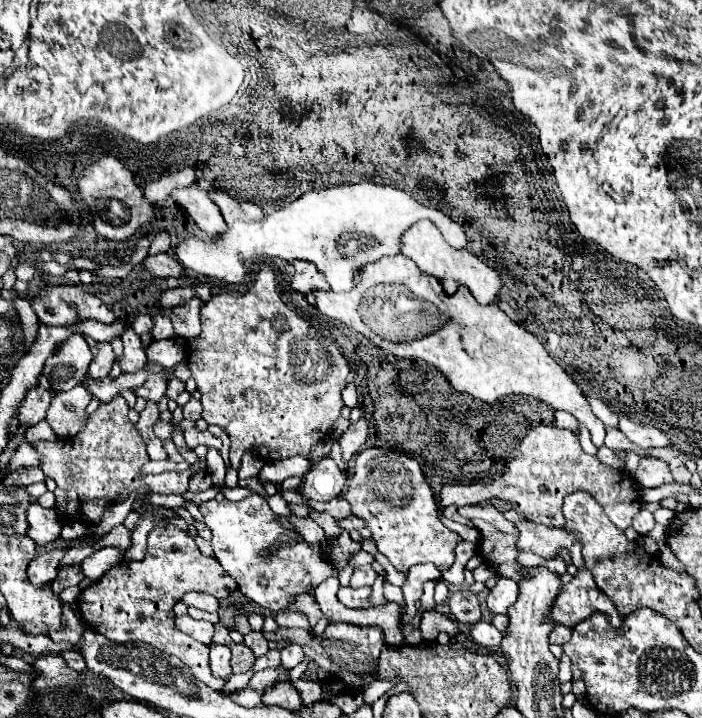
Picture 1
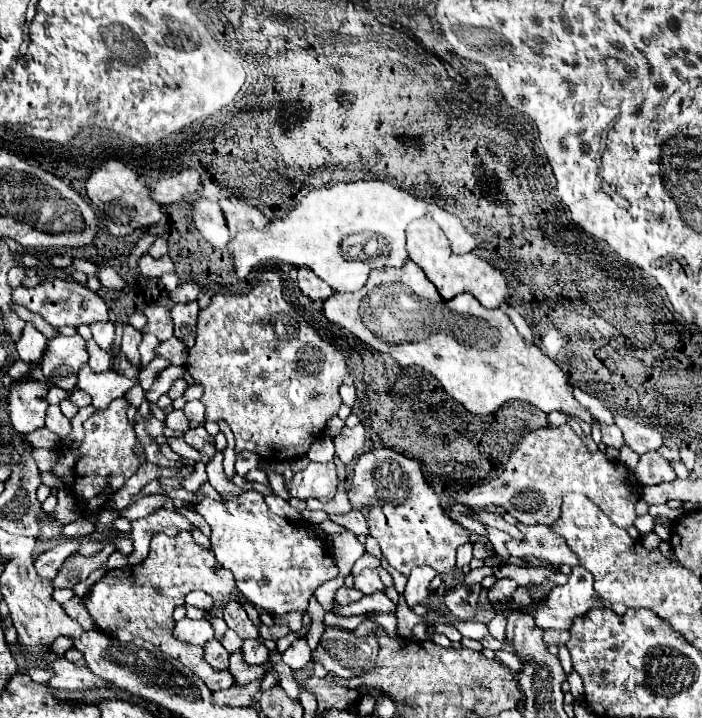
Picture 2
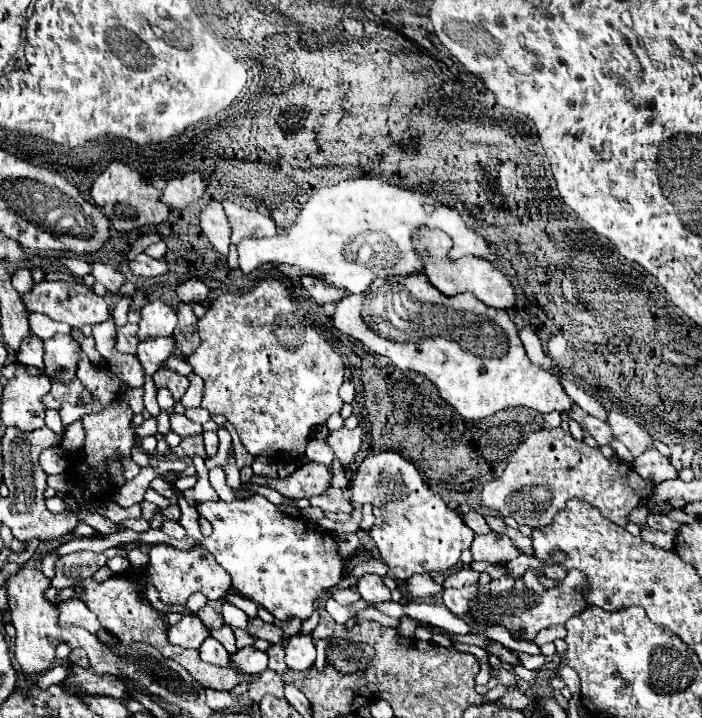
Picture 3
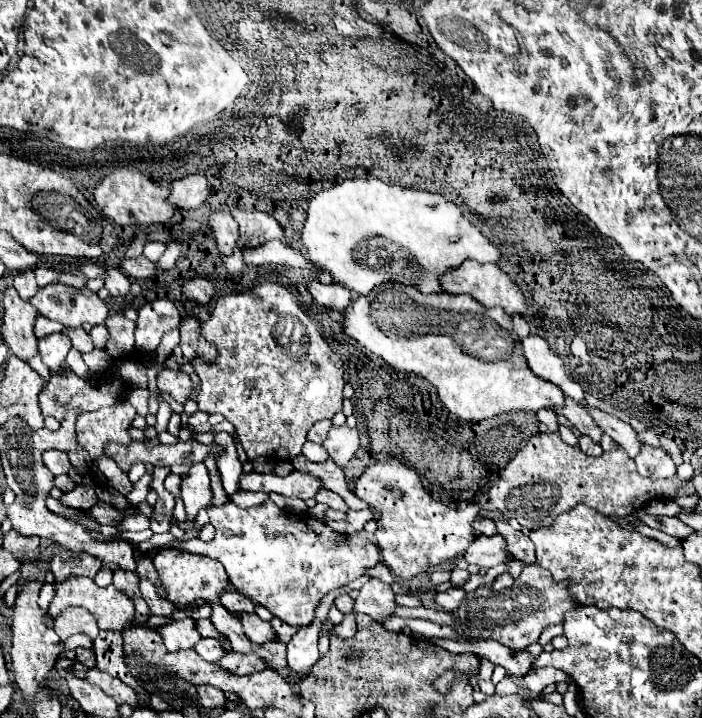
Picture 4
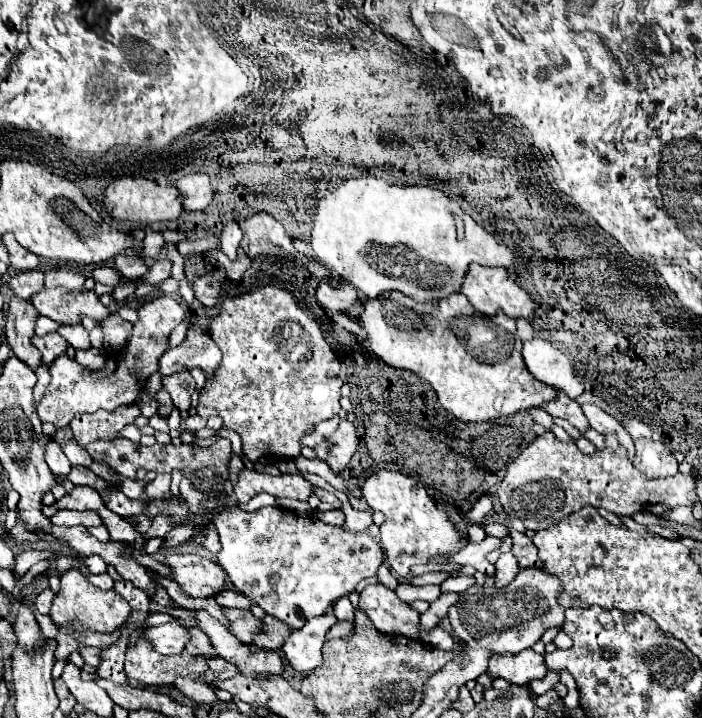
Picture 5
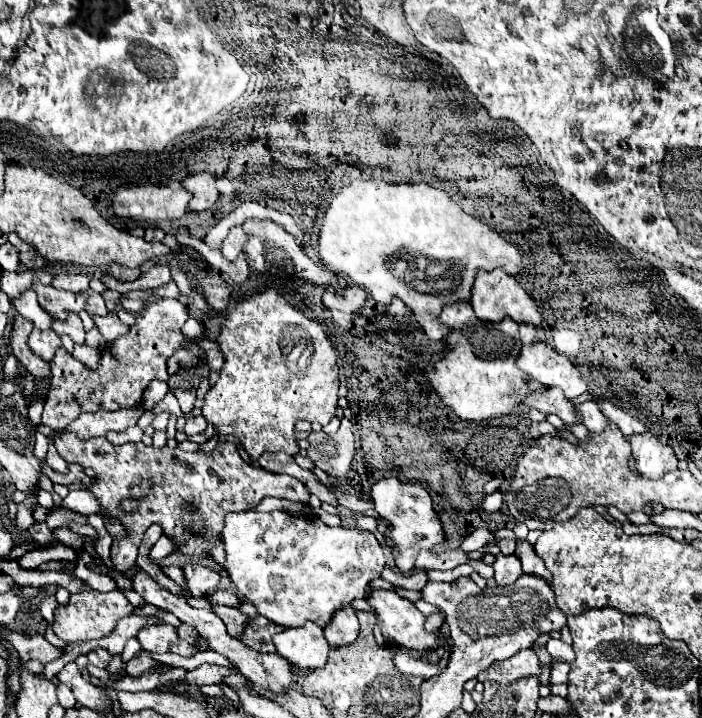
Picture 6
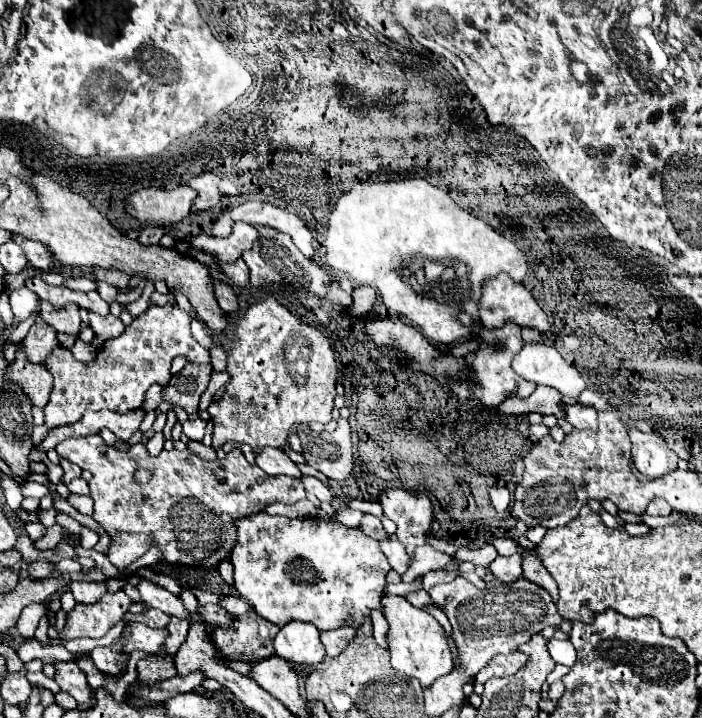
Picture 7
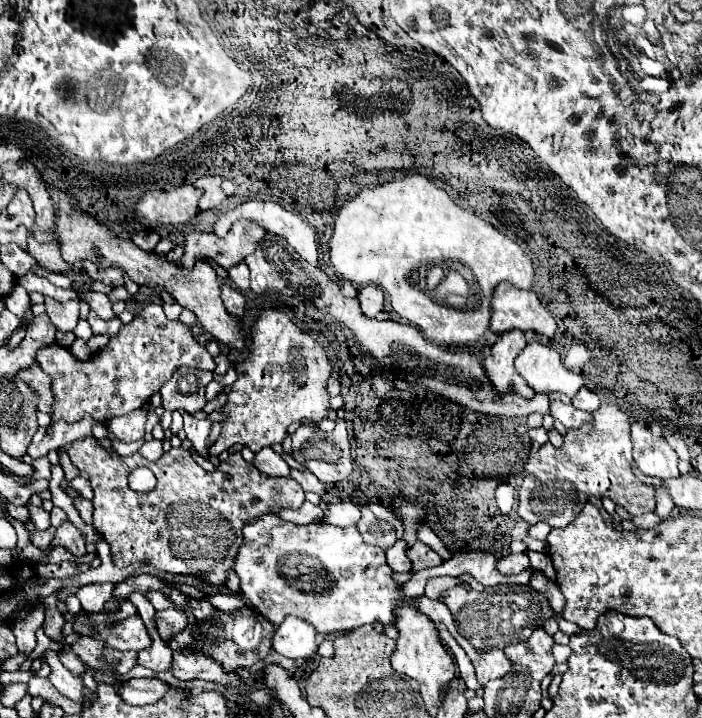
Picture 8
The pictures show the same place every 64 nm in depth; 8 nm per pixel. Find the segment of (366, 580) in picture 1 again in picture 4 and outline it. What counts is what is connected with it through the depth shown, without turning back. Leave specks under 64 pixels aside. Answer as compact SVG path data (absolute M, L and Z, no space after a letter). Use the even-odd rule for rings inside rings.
M370 578L356 602L354 602L354 612L362 612L366 616L370 616L374 622L382 624L384 620L388 620L390 616L394 616L394 610L396 610L396 596L392 594L392 588L384 582L380 582L378 578Z

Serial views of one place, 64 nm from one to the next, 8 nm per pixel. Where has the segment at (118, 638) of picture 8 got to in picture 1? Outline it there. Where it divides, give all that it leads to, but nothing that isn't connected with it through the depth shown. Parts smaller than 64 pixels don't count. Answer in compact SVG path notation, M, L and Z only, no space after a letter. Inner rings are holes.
M188 614L178 616L176 618L176 628L188 636L192 636L194 640L202 642L202 644L212 644L212 636L214 636L214 624L206 622L206 620L194 620Z

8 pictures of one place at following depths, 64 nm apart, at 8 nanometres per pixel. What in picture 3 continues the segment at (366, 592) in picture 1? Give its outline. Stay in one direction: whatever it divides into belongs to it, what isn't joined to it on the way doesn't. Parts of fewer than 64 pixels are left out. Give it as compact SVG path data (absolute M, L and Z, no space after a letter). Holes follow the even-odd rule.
M340 590L340 592L334 594L334 600L338 604L342 604L342 606L350 606L350 604L356 604L360 600L360 596L356 592L352 592L352 590Z

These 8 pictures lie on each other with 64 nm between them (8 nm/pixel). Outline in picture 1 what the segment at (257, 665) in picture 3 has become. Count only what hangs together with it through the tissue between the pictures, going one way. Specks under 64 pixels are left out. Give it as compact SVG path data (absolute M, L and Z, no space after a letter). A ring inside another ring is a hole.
M250 632L248 636L244 636L244 644L254 652L254 658L268 654L268 642L262 636L262 632Z

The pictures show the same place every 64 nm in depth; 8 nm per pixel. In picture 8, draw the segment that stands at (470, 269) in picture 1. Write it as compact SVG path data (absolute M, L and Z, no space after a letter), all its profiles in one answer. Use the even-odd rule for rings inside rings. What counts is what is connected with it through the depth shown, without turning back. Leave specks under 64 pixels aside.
M500 284L492 298L490 328L494 332L532 330L536 334L552 338L558 330L558 324L534 292L524 292L518 288L510 288L508 284Z

